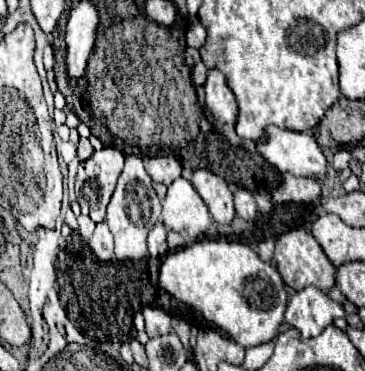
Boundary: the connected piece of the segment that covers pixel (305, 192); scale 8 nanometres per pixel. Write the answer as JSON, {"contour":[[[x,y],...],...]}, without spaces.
{"contour":[[[283,174],[281,186],[271,194],[273,202],[315,202],[321,196],[321,184],[315,178],[297,178],[293,174]]]}

